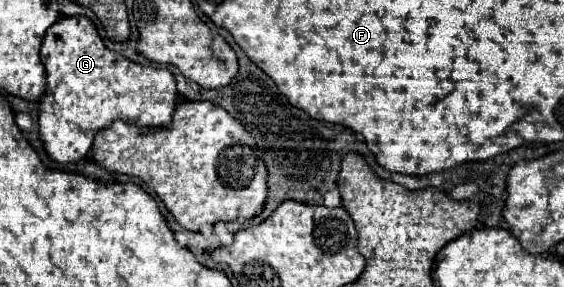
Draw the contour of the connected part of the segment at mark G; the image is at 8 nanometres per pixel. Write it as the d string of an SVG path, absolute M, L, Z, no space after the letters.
M88 16L60 18L44 36L40 50L46 68L46 92L40 100L40 138L56 162L78 162L90 148L96 132L122 120L138 126L168 126L176 108L176 80L166 68L140 66L108 50Z

